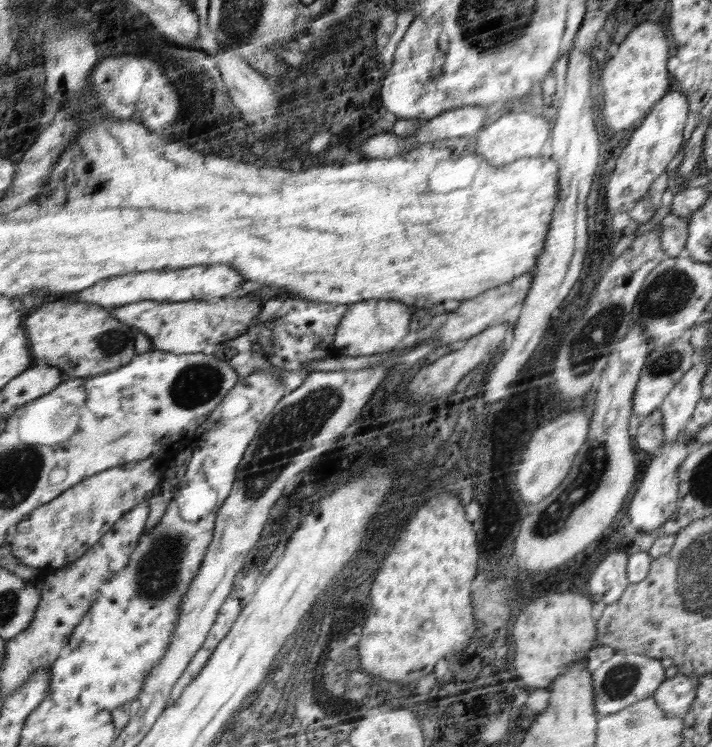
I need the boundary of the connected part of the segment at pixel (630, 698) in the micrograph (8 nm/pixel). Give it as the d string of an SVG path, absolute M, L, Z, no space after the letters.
M619 651L599 665L592 672L591 679L595 711L598 717L603 717L607 714L618 713L619 710L626 709L627 706L653 697L655 691L666 680L666 676L664 676L664 666L660 664L660 660L654 660L644 654Z

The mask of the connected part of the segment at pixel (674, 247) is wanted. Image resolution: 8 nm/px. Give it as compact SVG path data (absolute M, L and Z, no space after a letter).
M668 213L658 224L661 228L663 250L669 258L678 257L686 247L689 219Z

